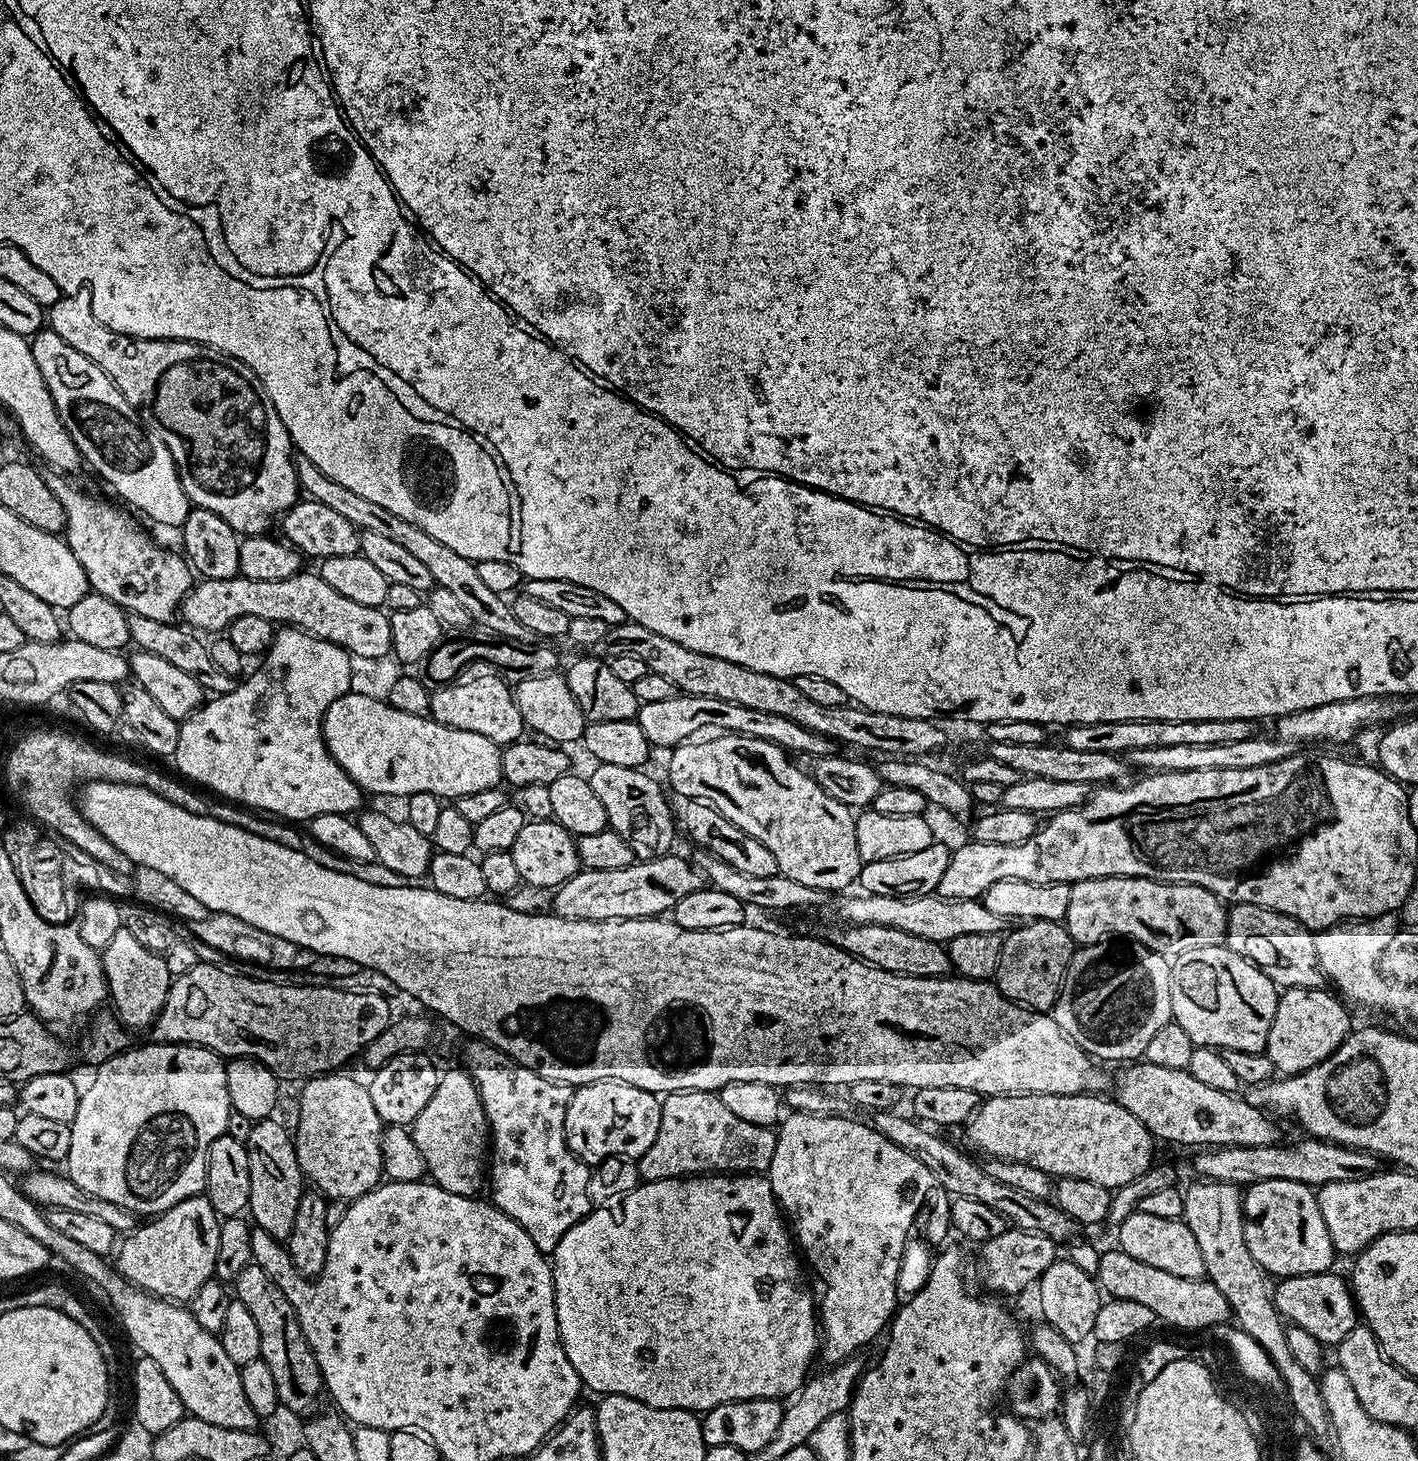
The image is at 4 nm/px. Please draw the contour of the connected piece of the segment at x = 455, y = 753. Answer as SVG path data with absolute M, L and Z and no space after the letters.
M349 692L331 703L324 716L324 742L329 752L350 774L350 778L368 793L382 796L401 796L407 798L425 792L441 798L459 798L474 794L478 790L495 788L502 780L501 745L495 744L482 734L470 730L458 730L425 716L403 713L383 700L369 698Z

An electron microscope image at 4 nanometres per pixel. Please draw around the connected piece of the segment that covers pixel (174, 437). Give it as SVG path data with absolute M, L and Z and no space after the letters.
M61 294L58 302L46 309L46 324L66 346L86 354L110 377L122 398L139 414L145 429L168 447L189 505L218 514L237 534L259 536L271 516L279 517L298 503L302 489L296 476L292 439L250 366L193 340L139 340L110 330L110 326L98 322L83 295Z

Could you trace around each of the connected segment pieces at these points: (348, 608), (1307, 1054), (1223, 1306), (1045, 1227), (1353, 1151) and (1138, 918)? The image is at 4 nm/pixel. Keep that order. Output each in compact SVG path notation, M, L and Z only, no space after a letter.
M301 570L297 576L278 582L254 582L239 575L228 579L199 581L181 604L180 616L191 629L216 634L225 631L235 618L254 614L266 618L276 626L291 626L309 632L311 636L334 642L351 655L367 658L387 657L392 652L389 613L384 608L362 606L326 586L315 571Z
M1289 988L1280 992L1266 1049L1277 1073L1294 1076L1298 1072L1305 1072L1338 1050L1348 1036L1350 1025L1347 1010L1335 998L1331 991L1324 988Z
M1119 1250L1105 1251L1101 1255L1095 1279L1109 1297L1142 1302L1142 1306L1150 1306L1150 1310L1154 1310L1157 1321L1165 1320L1176 1328L1212 1330L1216 1324L1225 1323L1230 1316L1226 1298L1222 1298L1222 1290L1218 1290L1211 1280L1178 1278L1178 1274L1166 1274L1166 1270L1146 1266L1146 1262L1138 1262L1138 1258L1130 1258L1130 1254Z
M900 1110L878 1112L874 1116L874 1127L894 1146L918 1158L918 1162L922 1162L922 1166L926 1166L926 1170L934 1174L937 1185L947 1192L949 1197L974 1198L974 1202L982 1202L990 1206L990 1210L998 1210L998 1214L1008 1219L1009 1225L1022 1231L1037 1232L1038 1235L1045 1235L1055 1242L1062 1242L1062 1240L1068 1242L1077 1235L1075 1234L1078 1231L1076 1221L1071 1220L1062 1209L1056 1207L1055 1203L1030 1198L1030 1194L1022 1194L1022 1190L1014 1190L1014 1186L1006 1186L1003 1182L998 1182L998 1178L990 1178L990 1174L986 1174L983 1166L979 1163L976 1165L966 1153L943 1140L936 1133L939 1131L925 1126L911 1115L903 1116Z
M1303 1138L1297 1144L1285 1142L1266 1146L1216 1146L1211 1150L1200 1150L1196 1156L1196 1176L1205 1180L1221 1180L1227 1184L1247 1186L1258 1182L1285 1180L1309 1186L1330 1182L1361 1180L1366 1175L1366 1154L1361 1148L1347 1148L1333 1140Z
M1107 876L1077 880L1070 890L1070 906L1063 923L1076 946L1097 944L1109 938L1127 938L1144 944L1159 956L1175 958L1186 950L1202 950L1206 946L1220 944L1228 931L1228 914L1225 901L1210 890L1193 884L1167 884L1137 876Z

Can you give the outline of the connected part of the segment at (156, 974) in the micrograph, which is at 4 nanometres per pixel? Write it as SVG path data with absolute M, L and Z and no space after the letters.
M122 926L117 934L114 934L110 945L102 950L101 960L109 997L117 1008L115 1011L120 1022L130 1030L144 1027L147 1029L154 1024L174 979L169 974L163 955L147 950L128 928Z

